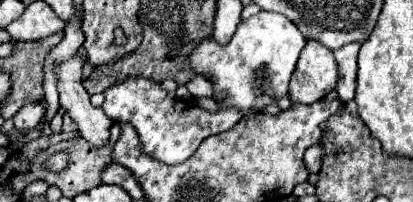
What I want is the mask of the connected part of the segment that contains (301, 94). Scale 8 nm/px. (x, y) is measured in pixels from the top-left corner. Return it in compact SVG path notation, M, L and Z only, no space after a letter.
M308 41L300 53L290 81L290 99L294 103L316 103L326 97L338 81L338 65L332 49L318 41Z

